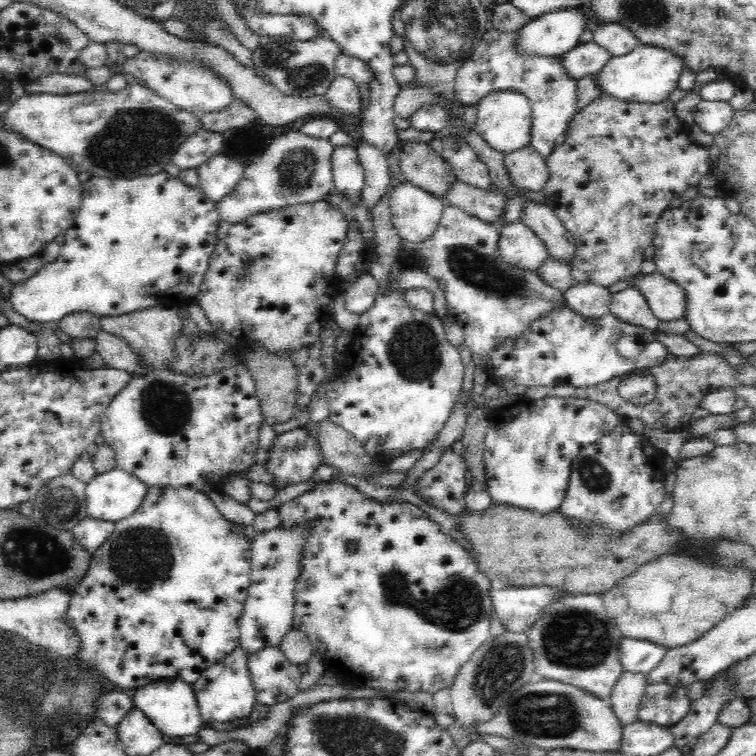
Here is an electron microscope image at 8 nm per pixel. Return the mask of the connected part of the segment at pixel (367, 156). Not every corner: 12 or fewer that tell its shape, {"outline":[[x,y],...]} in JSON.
{"outline":[[357,138],[360,201],[371,211],[390,186],[388,153]]}

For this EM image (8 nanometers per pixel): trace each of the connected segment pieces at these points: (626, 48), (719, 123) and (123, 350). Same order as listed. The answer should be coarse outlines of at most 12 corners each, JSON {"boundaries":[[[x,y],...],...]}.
{"boundaries":[[[604,24],[594,39],[611,58],[630,54],[640,45],[630,29]],[[701,100],[693,124],[715,135],[729,125],[728,102]],[[101,330],[97,352],[106,366],[132,375],[139,357],[124,339]]]}

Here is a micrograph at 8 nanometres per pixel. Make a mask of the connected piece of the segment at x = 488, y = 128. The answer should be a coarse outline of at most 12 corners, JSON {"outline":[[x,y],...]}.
{"outline":[[492,91],[477,104],[475,131],[490,148],[530,142],[530,99]]}

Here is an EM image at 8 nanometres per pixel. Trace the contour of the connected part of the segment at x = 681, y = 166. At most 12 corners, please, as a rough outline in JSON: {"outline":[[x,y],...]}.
{"outline":[[602,93],[546,159],[574,285],[641,273],[711,168],[670,101]]}

